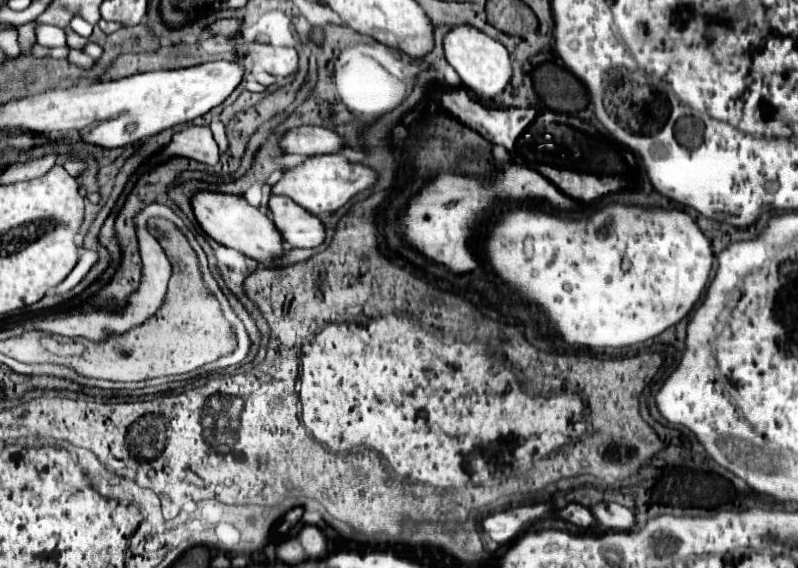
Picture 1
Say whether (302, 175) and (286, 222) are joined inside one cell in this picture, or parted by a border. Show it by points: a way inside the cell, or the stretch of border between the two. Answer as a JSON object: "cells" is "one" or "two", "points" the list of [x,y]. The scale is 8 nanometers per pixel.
{"cells":"two","points":[[273,194],[291,197],[298,205],[301,205],[302,207],[304,207],[304,209],[307,209],[310,213],[322,217]]}

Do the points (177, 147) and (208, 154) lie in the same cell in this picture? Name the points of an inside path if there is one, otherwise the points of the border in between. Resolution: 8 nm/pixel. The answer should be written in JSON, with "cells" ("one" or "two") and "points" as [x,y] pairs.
{"cells":"one","points":[[195,145]]}

